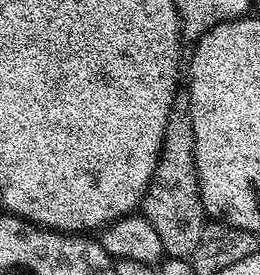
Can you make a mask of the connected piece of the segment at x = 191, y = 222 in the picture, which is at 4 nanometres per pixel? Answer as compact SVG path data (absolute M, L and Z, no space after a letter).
M178 88L173 100L171 115L167 119L167 131L163 137L161 158L157 160L155 175L143 198L143 215L151 227L155 227L168 256L192 258L195 247L199 247L199 239L203 237L207 214L195 167L195 131L188 88Z

